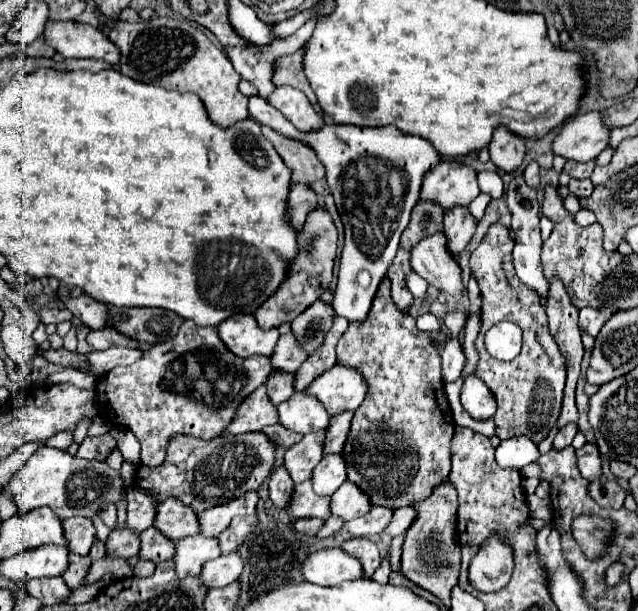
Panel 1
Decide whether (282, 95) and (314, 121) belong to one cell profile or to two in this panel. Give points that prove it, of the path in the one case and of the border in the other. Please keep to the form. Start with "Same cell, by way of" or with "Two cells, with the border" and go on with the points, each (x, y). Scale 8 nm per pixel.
Same cell, by way of (303, 105)

